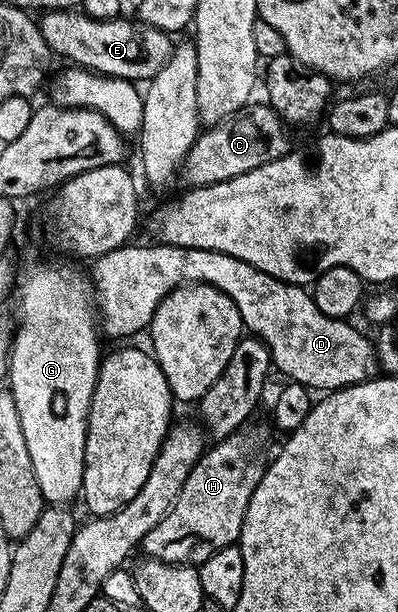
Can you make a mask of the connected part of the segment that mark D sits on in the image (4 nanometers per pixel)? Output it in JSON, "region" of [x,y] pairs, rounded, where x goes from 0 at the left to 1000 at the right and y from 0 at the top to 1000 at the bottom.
{"region":[[[389,395],[387,404],[337,404],[319,400],[302,407],[281,407],[281,413],[261,413],[234,425],[231,461],[244,487],[251,490],[251,541],[259,549],[279,547],[286,557],[317,557],[324,547],[344,541],[364,542],[377,533],[382,518],[412,492],[412,485],[445,469],[465,469],[470,462],[520,462],[528,469],[553,472],[553,479],[573,484],[593,498],[608,520],[611,536],[636,552],[653,554],[678,572],[678,590],[691,608],[719,613],[731,626],[751,626],[776,632],[789,642],[852,639],[857,632],[882,632],[889,626],[917,626],[945,606],[945,575],[940,562],[917,554],[869,521],[837,521],[804,505],[794,505],[786,480],[766,467],[746,462],[716,462],[633,433],[623,426],[603,426],[573,413],[492,407],[490,404],[445,404],[420,397]]]}

